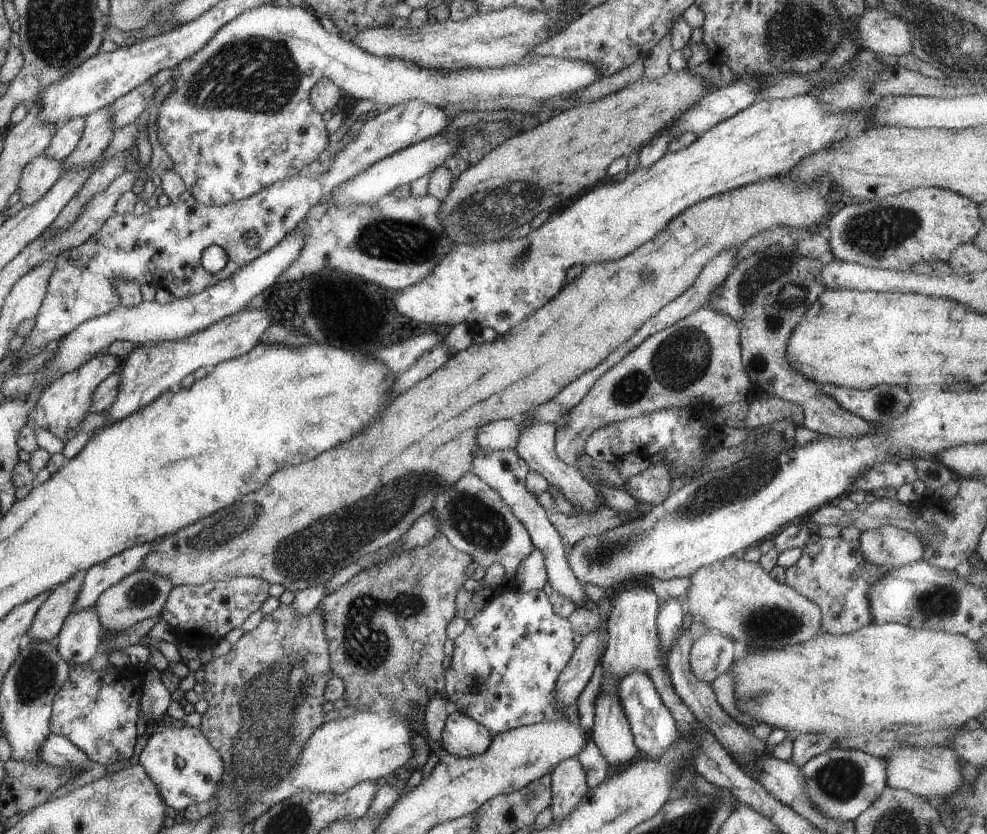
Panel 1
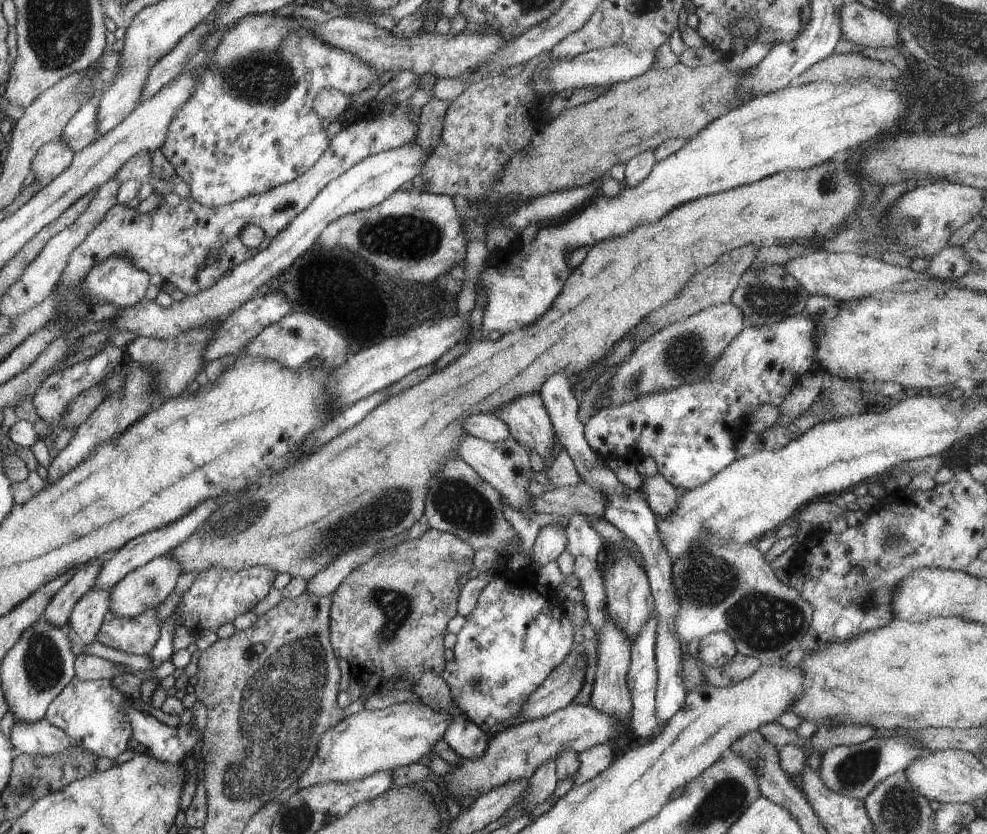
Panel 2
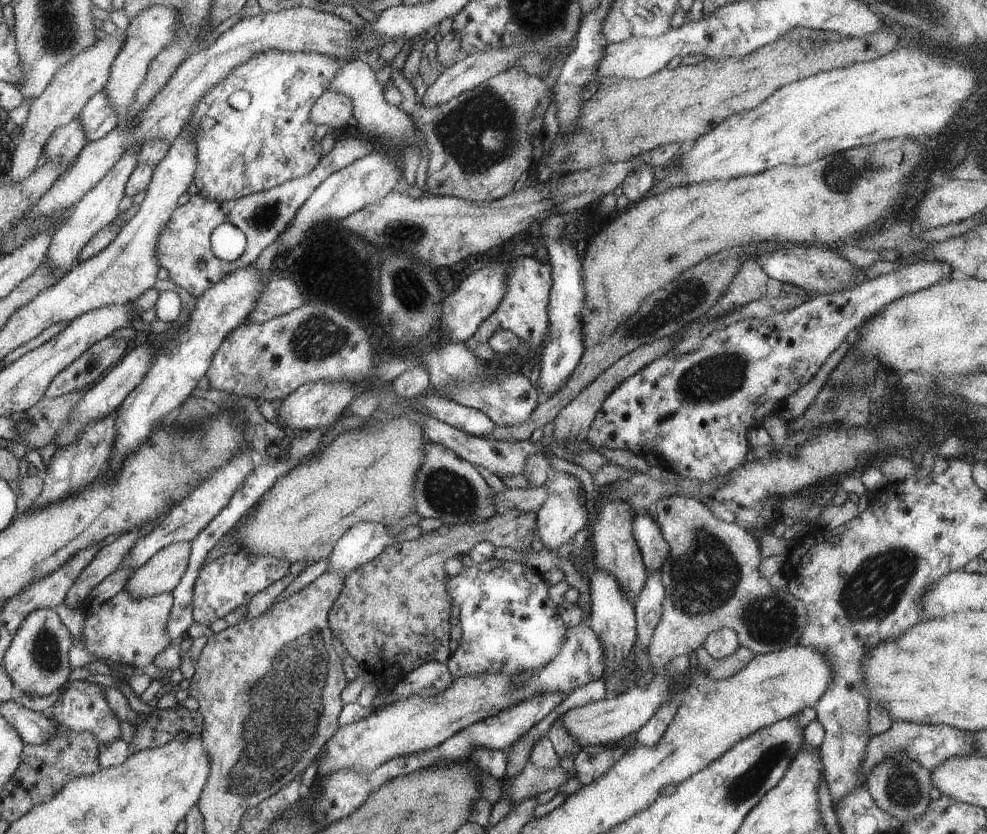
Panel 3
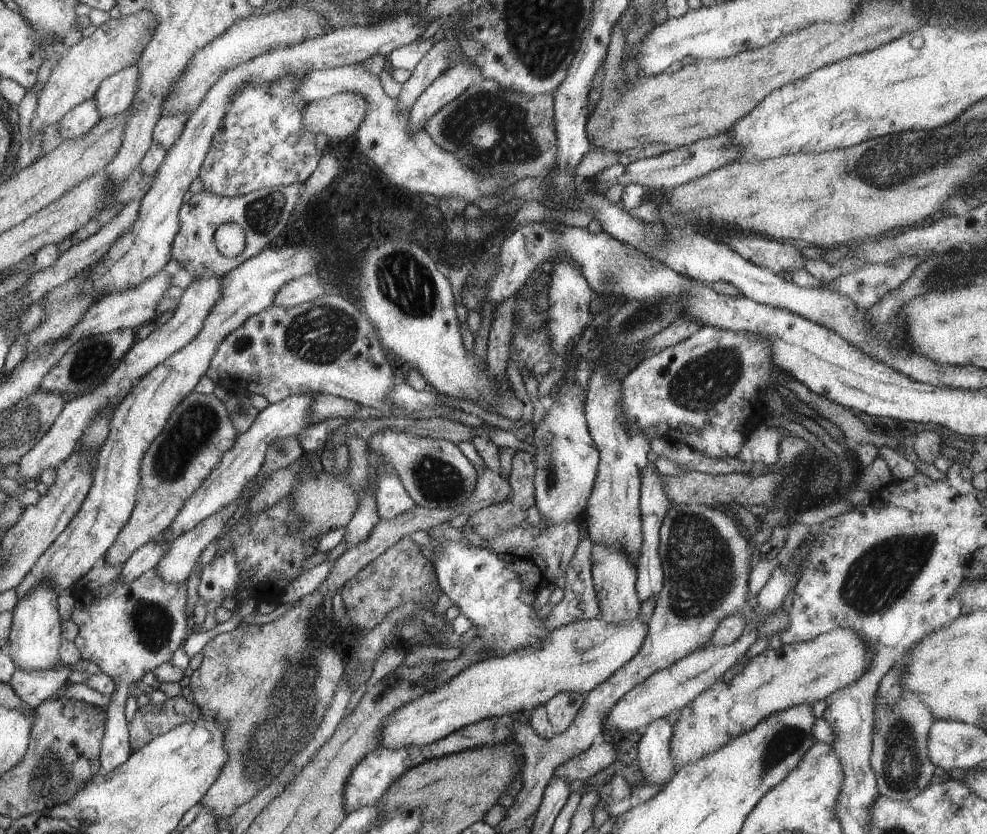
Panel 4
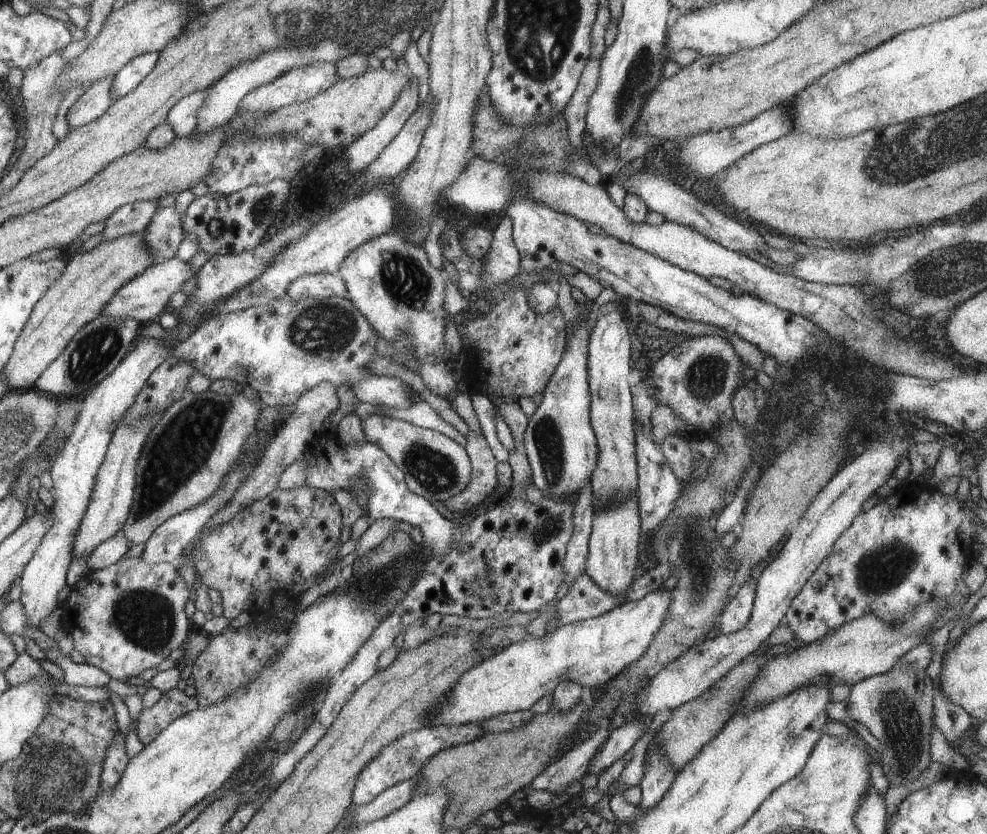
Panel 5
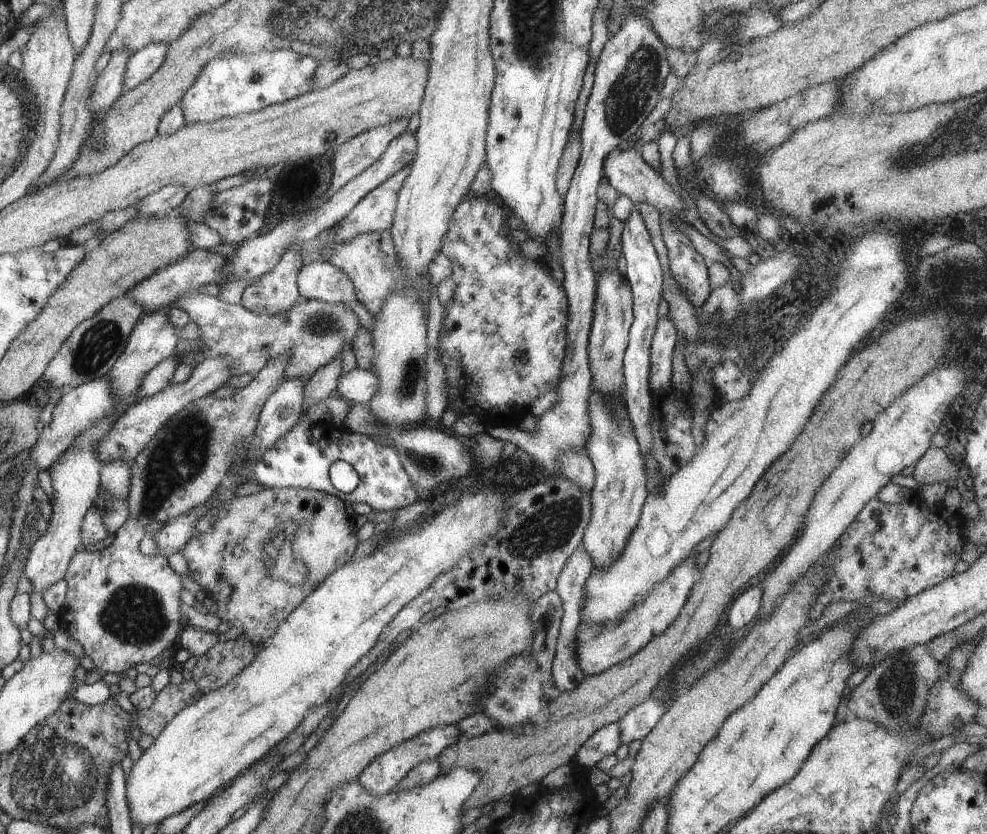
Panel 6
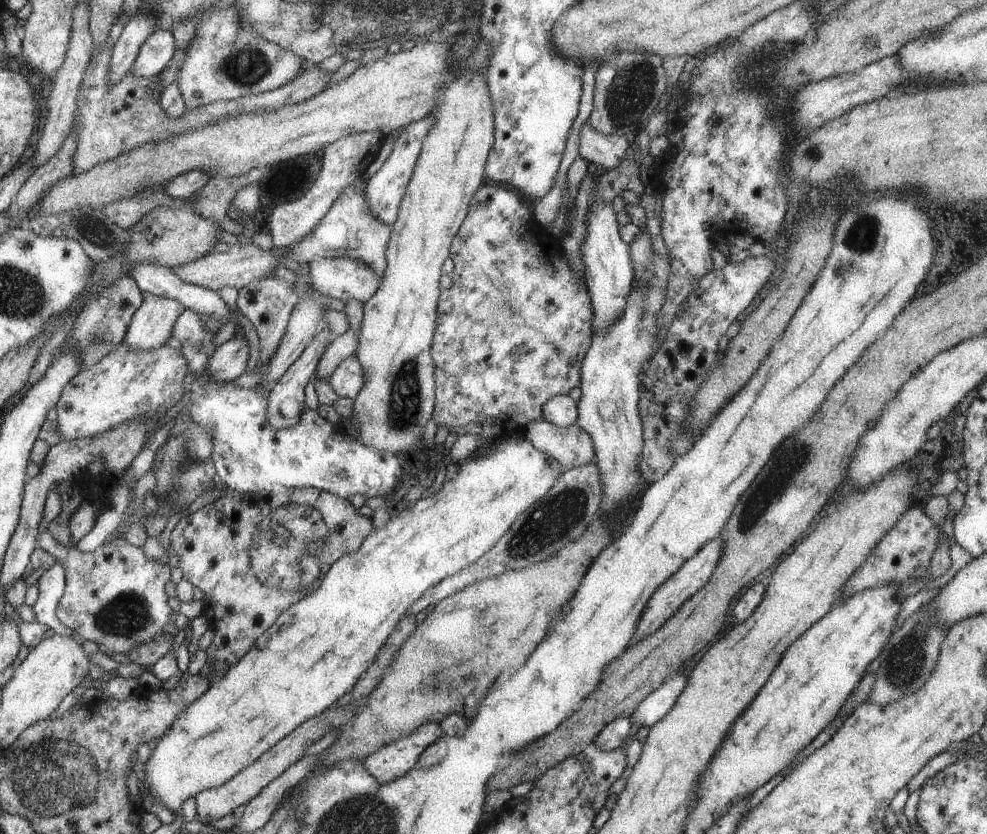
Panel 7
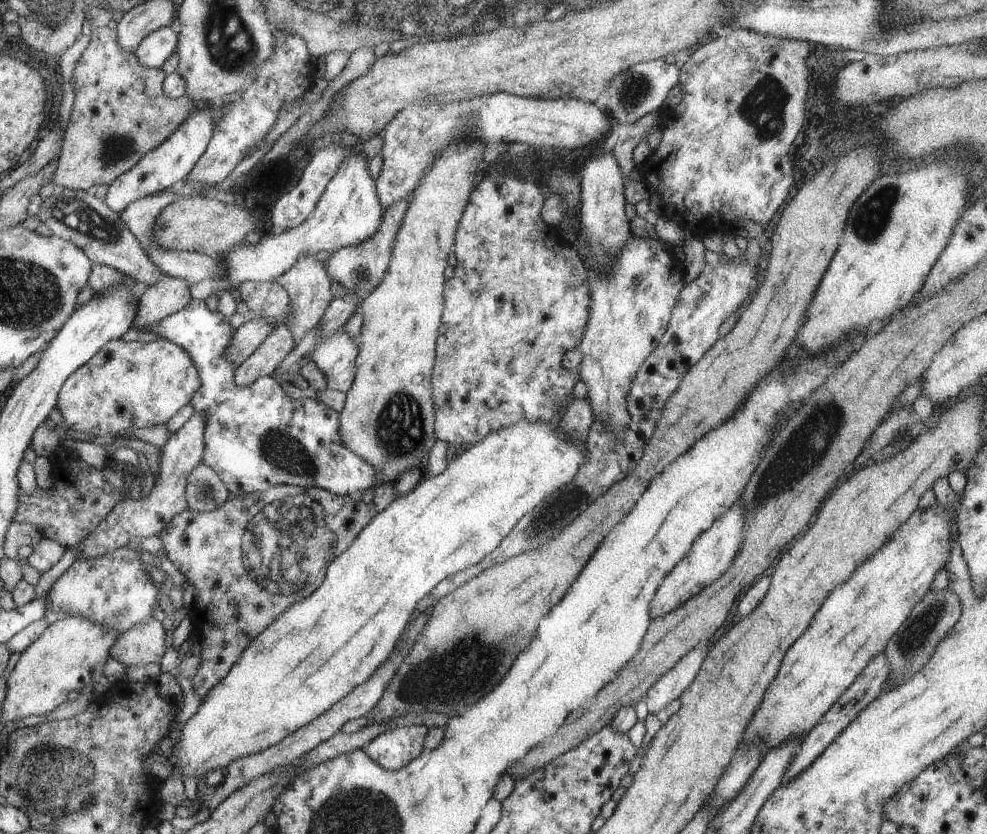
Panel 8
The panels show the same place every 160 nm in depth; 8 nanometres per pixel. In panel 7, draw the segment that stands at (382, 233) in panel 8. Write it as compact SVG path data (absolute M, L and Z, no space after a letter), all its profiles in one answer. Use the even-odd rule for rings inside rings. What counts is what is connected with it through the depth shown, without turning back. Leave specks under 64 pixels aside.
M318 257L308 263L309 272L306 275L309 286L320 294L333 299L358 300L365 303L377 293L382 277L362 261L348 259L347 257Z

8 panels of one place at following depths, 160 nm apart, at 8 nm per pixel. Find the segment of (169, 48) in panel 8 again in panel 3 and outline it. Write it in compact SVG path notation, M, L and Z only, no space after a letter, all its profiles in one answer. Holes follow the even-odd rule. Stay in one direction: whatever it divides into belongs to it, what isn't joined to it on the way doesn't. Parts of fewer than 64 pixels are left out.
M103 89L85 106L77 120L80 120L84 128L86 140L93 142L112 132L122 119L118 116L116 108L110 104Z

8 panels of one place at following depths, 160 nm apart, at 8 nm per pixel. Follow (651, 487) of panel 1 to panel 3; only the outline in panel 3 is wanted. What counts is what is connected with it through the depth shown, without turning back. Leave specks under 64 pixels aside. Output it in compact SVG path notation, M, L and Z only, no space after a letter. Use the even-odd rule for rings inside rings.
M686 496L662 498L656 504L654 518L670 550L660 570L666 592L662 602L662 616L648 644L648 656L654 672L662 672L662 668L672 658L694 653L703 646L710 634L722 628L732 628L738 634L740 646L750 648L756 655L799 644L800 636L807 626L807 608L798 598L786 592L786 589L778 590L770 586L769 578L764 578L758 572L762 557L760 558L759 544L752 533L742 526L721 520L710 512L705 503Z

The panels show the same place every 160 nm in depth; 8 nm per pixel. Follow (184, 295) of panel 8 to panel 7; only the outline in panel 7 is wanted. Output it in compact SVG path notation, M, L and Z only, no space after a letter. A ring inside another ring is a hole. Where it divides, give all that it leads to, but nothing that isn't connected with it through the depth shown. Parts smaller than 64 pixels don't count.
M144 293L145 302L130 321L123 343L131 349L157 349L173 336L177 318L185 306L174 299Z

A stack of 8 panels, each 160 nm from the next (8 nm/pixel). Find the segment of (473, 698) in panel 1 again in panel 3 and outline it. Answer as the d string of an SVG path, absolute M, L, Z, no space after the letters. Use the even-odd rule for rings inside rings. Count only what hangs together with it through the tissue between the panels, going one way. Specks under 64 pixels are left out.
M493 557L482 564L462 568L460 574L446 580L445 586L453 606L460 608L462 638L458 640L456 652L446 662L454 681L460 676L472 674L530 674L530 670L538 670L558 656L568 625L548 594L549 586L543 575L534 567Z

